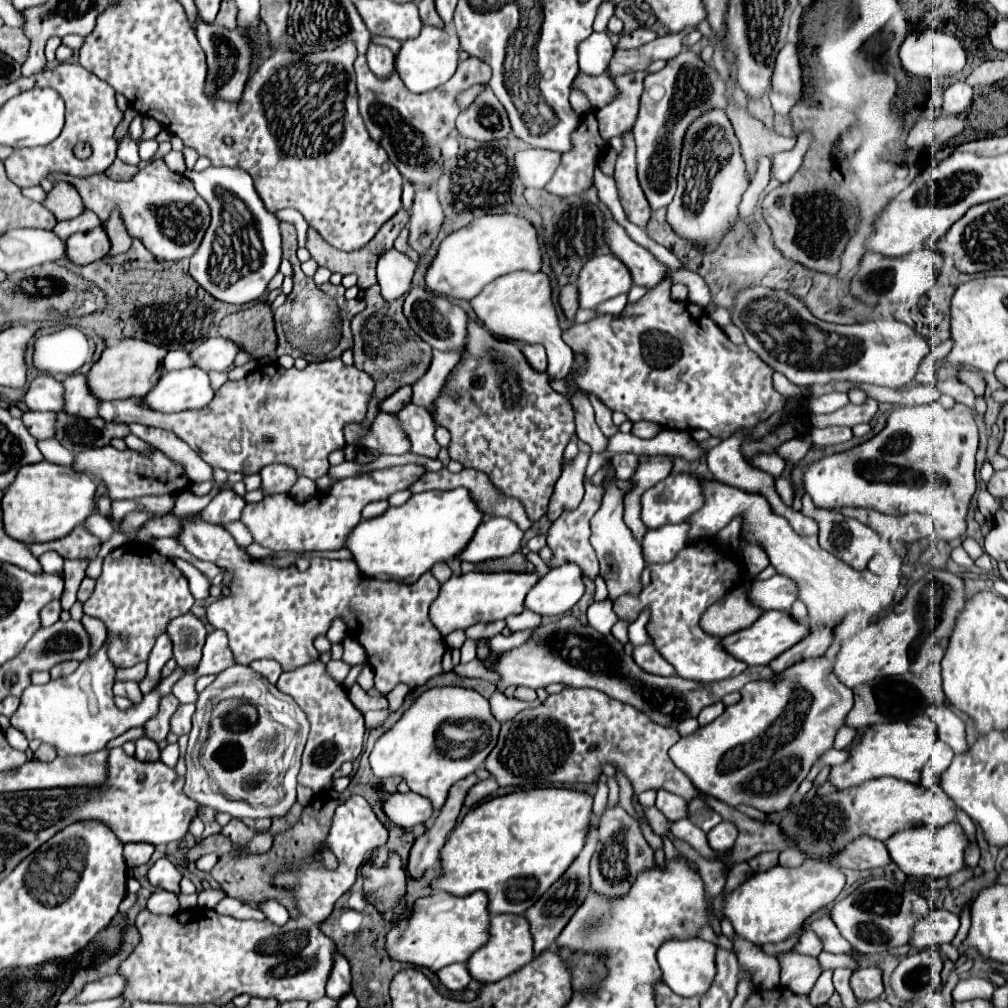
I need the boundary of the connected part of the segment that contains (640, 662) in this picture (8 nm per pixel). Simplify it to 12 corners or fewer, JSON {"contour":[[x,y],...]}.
{"contour":[[652,643],[634,649],[634,661],[646,673],[674,675],[674,667]]}

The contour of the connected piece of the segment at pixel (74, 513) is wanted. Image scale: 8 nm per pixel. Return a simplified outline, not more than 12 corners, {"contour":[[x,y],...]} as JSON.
{"contour":[[50,461],[20,467],[2,499],[22,543],[66,537],[96,485]]}

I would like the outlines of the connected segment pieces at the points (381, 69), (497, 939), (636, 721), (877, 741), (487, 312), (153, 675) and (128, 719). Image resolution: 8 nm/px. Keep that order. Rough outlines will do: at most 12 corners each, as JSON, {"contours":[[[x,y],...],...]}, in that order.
{"contours":[[[370,43],[366,59],[378,77],[394,69],[396,53]],[[494,915],[490,941],[468,959],[494,983],[534,959],[524,915]],[[566,687],[506,721],[484,767],[502,787],[694,789],[678,729]],[[928,715],[856,733],[836,789],[920,783],[938,735]],[[508,273],[474,297],[494,333],[542,343],[550,379],[566,379],[562,341],[546,273]],[[160,635],[148,657],[148,673],[140,691],[148,693],[172,659],[168,635]],[[108,641],[80,667],[30,685],[10,717],[58,757],[102,751],[158,715],[176,667],[118,709]]]}

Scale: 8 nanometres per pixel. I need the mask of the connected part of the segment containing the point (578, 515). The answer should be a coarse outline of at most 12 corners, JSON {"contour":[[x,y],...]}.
{"contour":[[586,483],[582,505],[562,513],[548,531],[550,567],[576,563],[598,575],[590,519],[602,485]]}

